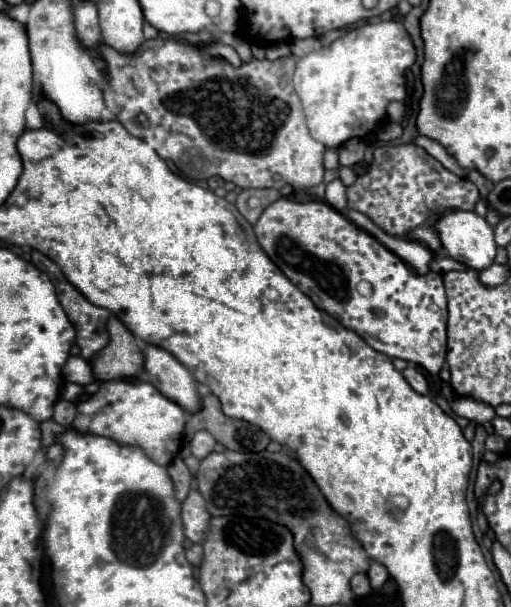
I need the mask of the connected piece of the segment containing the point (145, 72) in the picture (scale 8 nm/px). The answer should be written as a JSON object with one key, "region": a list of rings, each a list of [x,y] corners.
{"region":[[[152,39],[150,41],[150,49],[144,49],[142,55],[134,53],[134,55],[122,55],[116,49],[110,49],[106,45],[102,45],[102,57],[106,59],[108,67],[106,67],[106,75],[104,75],[104,99],[106,99],[106,107],[110,111],[116,113],[116,119],[138,139],[146,141],[148,145],[154,147],[154,151],[162,157],[162,159],[170,159],[174,161],[174,165],[180,169],[180,173],[190,179],[190,181],[202,181],[202,179],[210,179],[214,175],[222,177],[224,181],[232,181],[236,183],[240,189],[280,189],[286,183],[298,187],[298,189],[306,189],[306,187],[314,187],[318,183],[322,183],[322,175],[324,175],[324,167],[322,167],[322,155],[326,151],[326,147],[320,141],[314,141],[308,127],[306,127],[306,119],[304,119],[304,111],[300,105],[300,99],[292,87],[292,73],[294,73],[294,57],[284,57],[278,61],[268,61],[268,59],[252,59],[248,63],[242,63],[240,67],[232,67],[226,59],[216,59],[216,57],[208,57],[202,55],[194,45],[186,45],[182,41],[176,39]]]}

